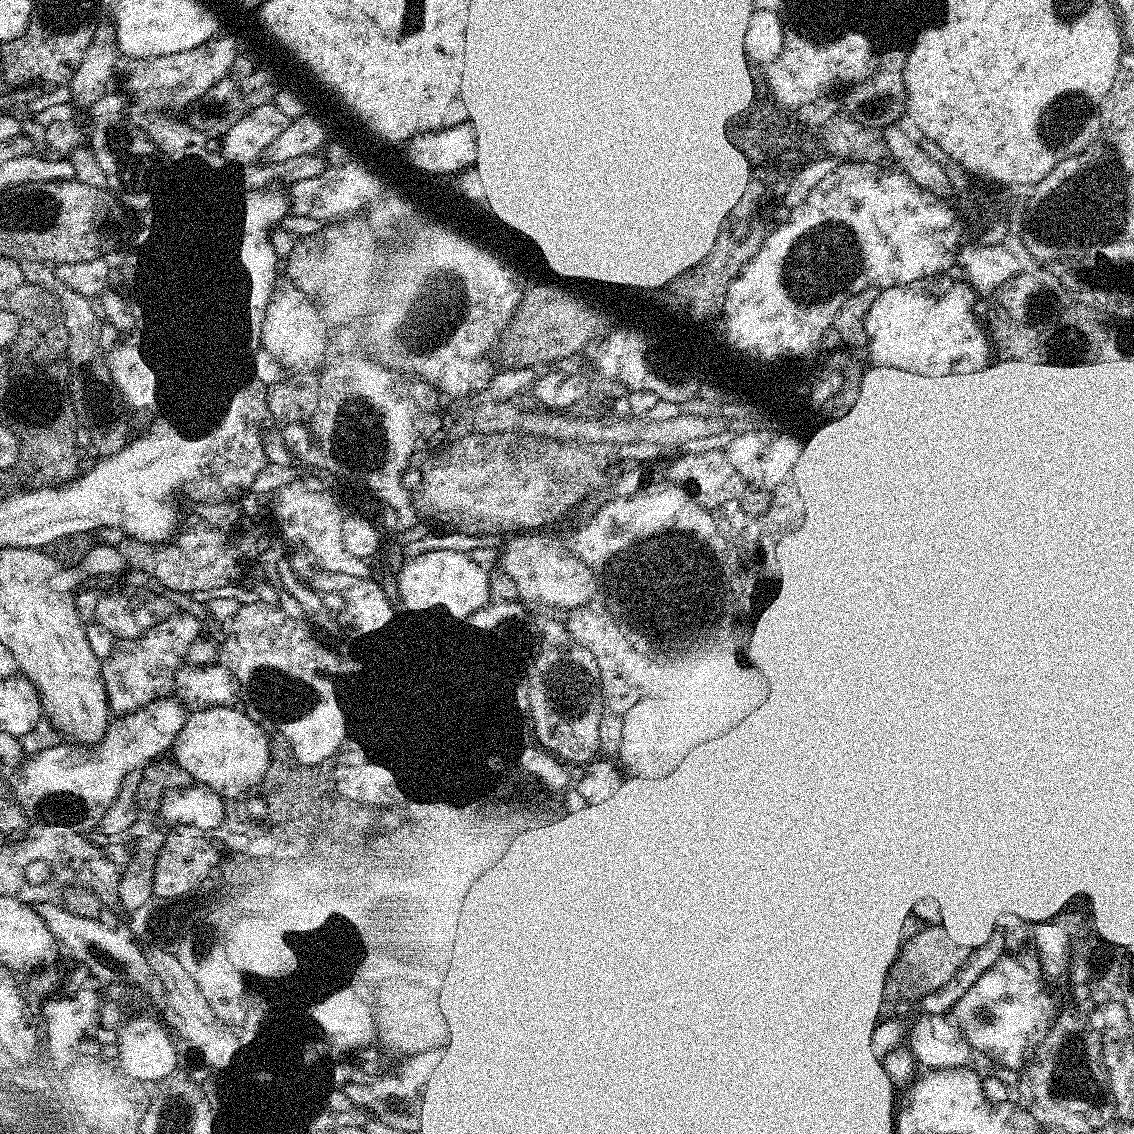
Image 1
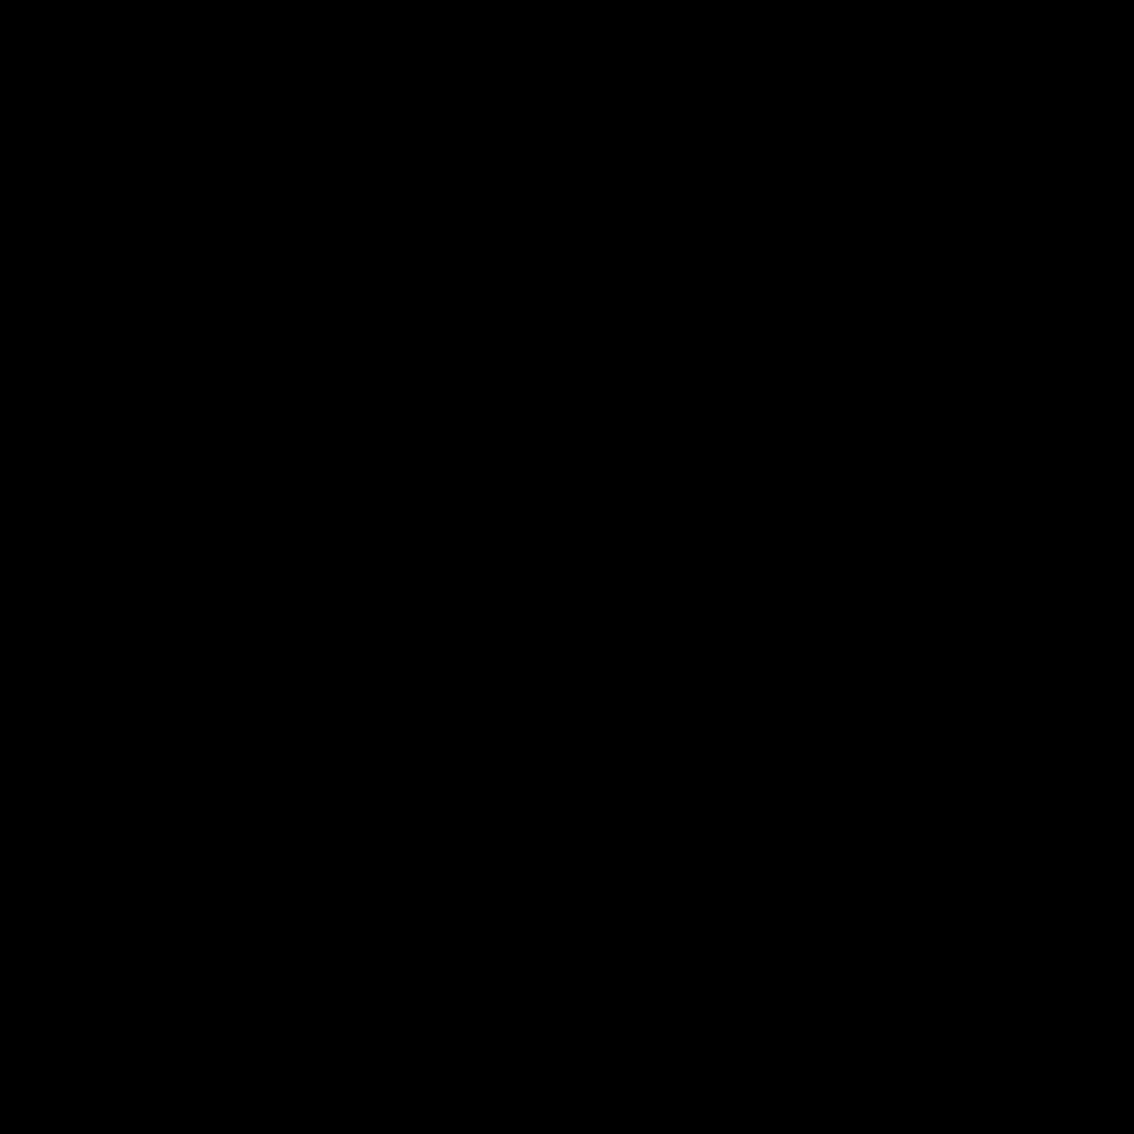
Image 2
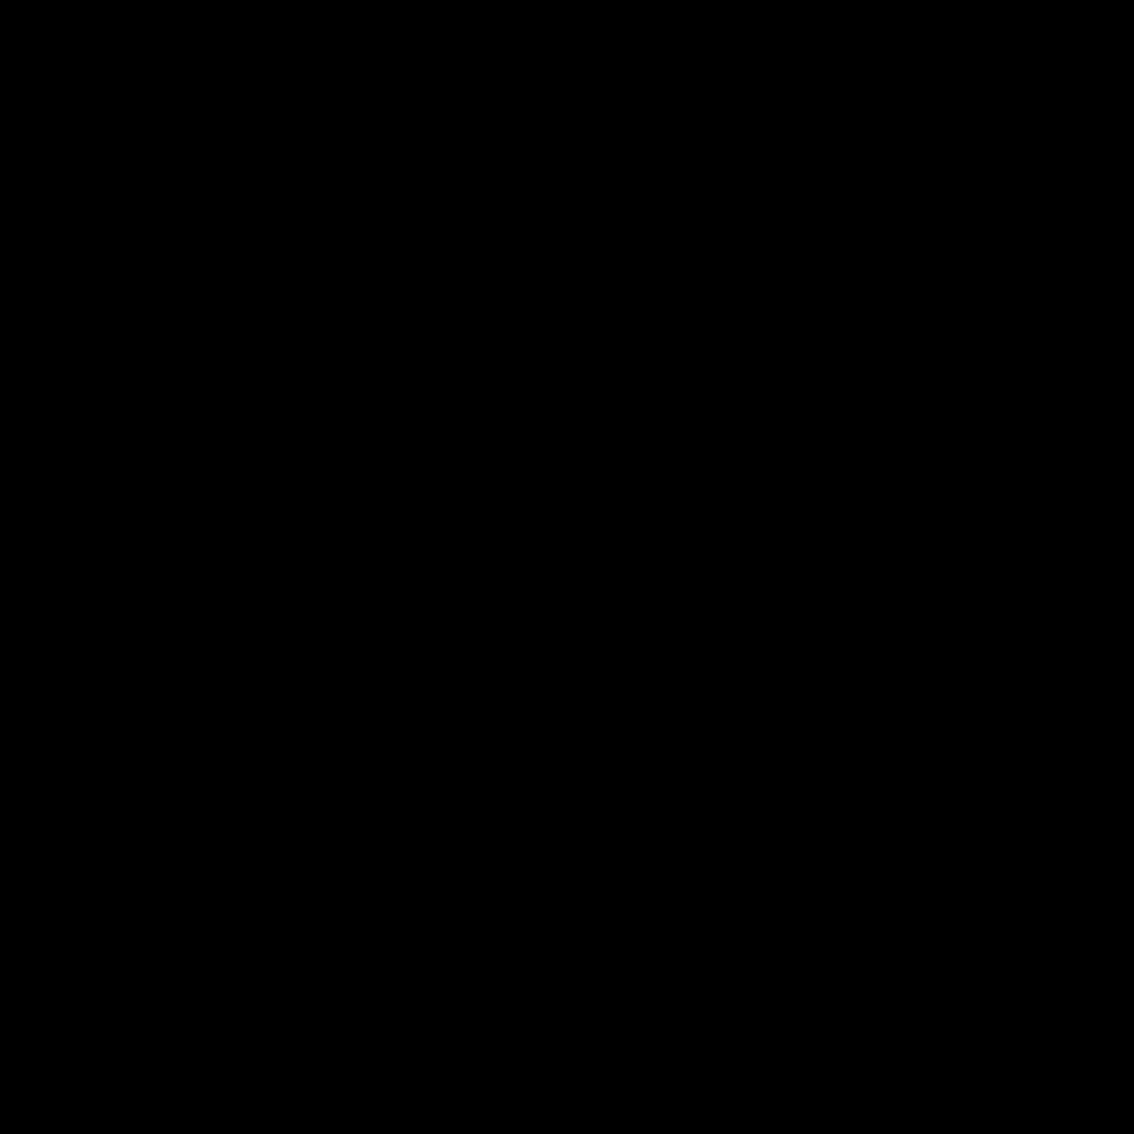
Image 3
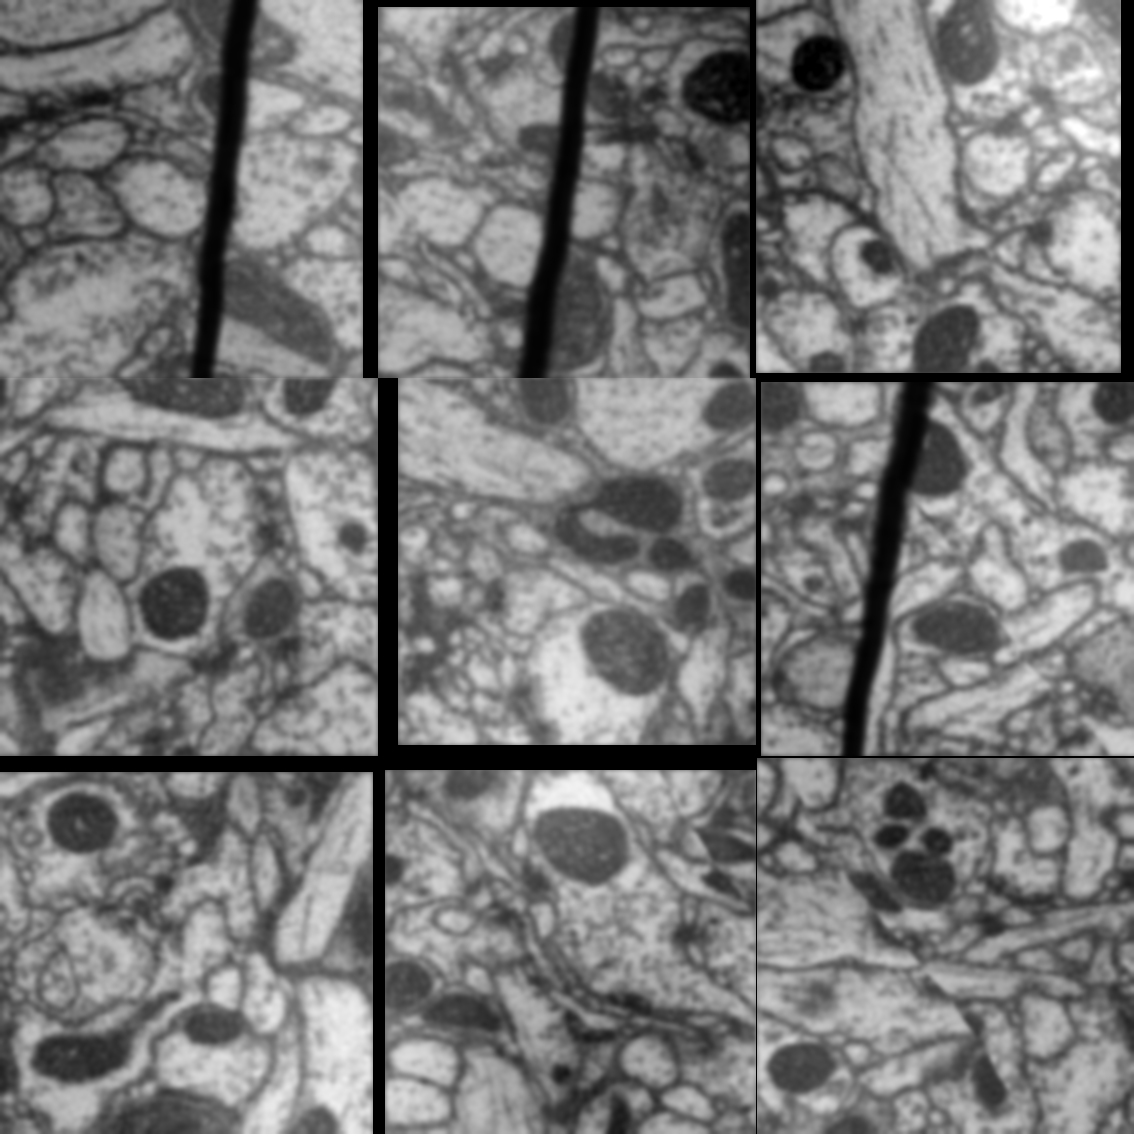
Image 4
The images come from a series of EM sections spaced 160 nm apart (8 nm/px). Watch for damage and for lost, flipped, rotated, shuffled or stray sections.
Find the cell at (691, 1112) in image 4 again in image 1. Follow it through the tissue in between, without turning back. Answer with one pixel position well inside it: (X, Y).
(212, 686)

